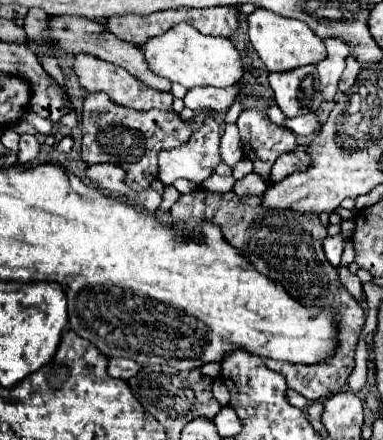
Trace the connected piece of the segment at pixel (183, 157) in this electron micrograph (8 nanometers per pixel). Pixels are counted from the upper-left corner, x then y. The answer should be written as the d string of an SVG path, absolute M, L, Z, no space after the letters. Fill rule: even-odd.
M213 117L191 135L191 139L175 149L165 149L159 155L159 179L171 185L175 179L187 179L195 185L205 181L221 163L219 157L221 127Z

